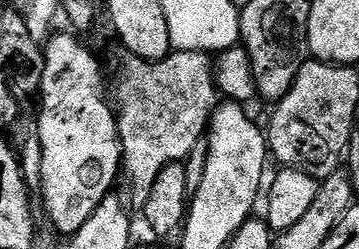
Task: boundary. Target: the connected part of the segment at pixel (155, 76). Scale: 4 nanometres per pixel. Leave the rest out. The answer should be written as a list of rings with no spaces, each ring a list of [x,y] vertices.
[[[123,50],[121,52],[122,60],[118,63],[118,68],[114,71],[115,83],[112,83],[112,99],[116,104],[116,120],[118,123],[118,138],[122,144],[122,166],[120,168],[121,178],[126,178],[126,187],[130,190],[130,199],[128,195],[128,207],[131,212],[141,212],[142,206],[148,201],[148,193],[152,193],[152,185],[156,185],[156,177],[160,177],[160,169],[164,169],[173,163],[182,163],[187,160],[196,143],[204,138],[210,126],[210,117],[214,114],[214,108],[220,102],[218,88],[214,85],[214,73],[212,70],[212,59],[204,51],[174,51],[168,58],[161,59],[155,63],[149,63],[146,59],[138,59],[132,52]]]

